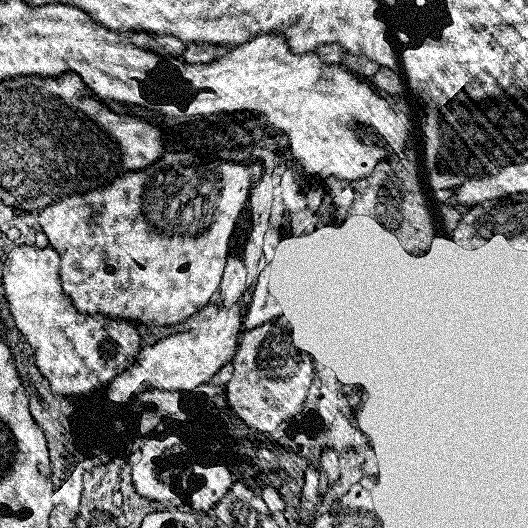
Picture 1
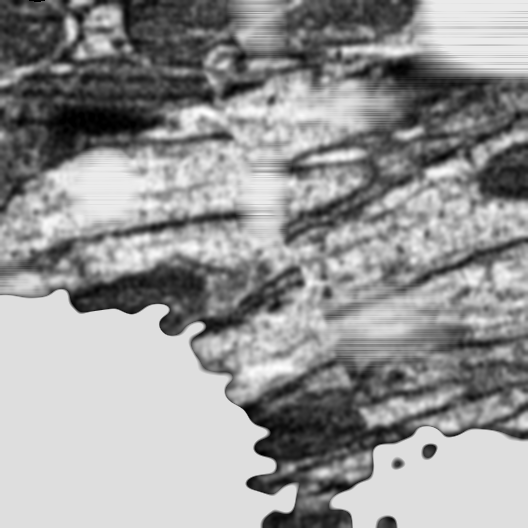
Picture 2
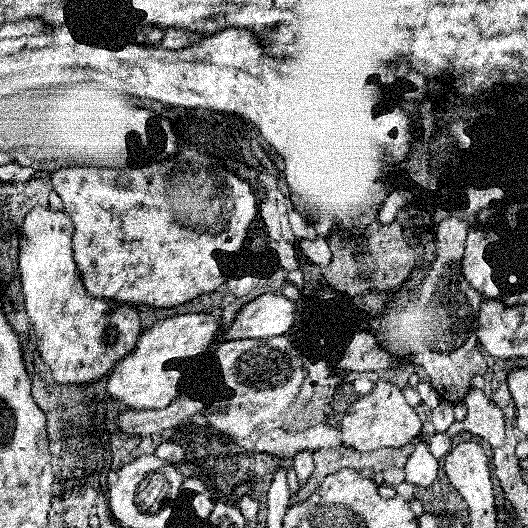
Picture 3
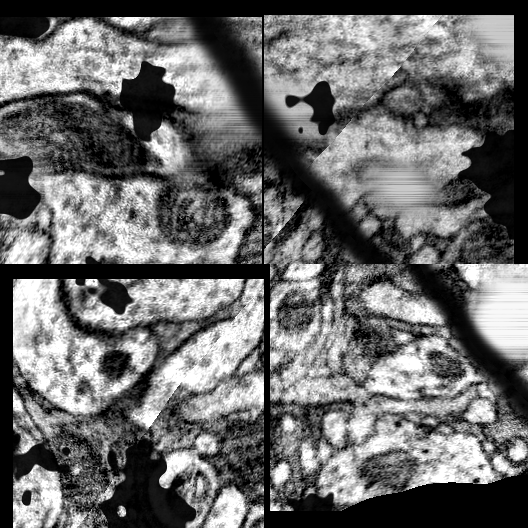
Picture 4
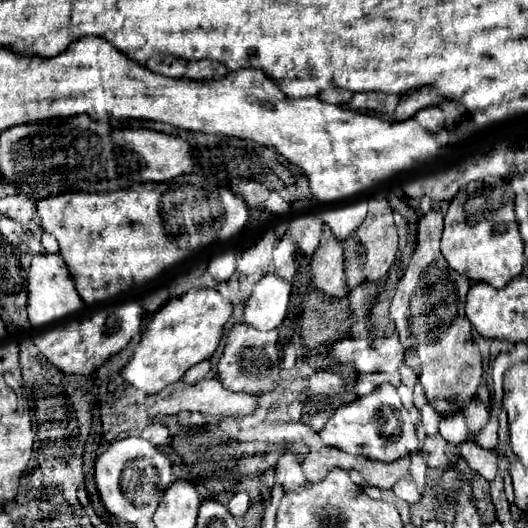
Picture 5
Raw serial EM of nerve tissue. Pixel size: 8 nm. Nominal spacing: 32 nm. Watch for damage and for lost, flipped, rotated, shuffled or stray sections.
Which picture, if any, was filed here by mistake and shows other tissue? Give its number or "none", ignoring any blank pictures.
2

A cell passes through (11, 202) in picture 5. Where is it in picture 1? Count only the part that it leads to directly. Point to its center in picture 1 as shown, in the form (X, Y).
(0, 214)

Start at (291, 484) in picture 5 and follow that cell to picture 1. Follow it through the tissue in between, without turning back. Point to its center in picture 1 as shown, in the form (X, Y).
(329, 463)

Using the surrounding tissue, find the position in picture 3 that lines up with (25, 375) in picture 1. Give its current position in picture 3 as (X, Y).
(30, 364)

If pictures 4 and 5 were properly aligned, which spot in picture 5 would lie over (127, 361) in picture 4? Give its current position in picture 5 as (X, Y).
(119, 322)

